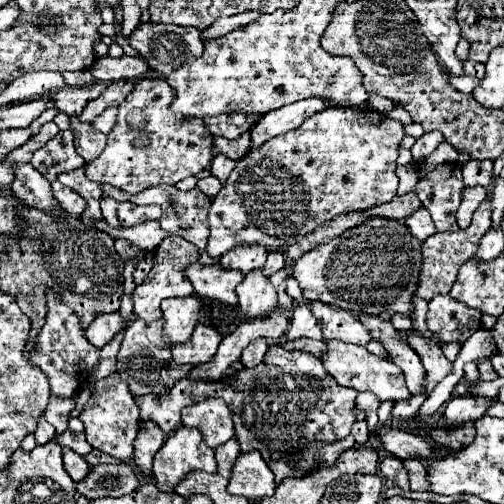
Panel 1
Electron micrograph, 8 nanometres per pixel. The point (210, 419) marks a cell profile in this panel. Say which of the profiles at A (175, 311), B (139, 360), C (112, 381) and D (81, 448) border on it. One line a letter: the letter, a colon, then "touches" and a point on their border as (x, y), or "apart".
A: apart
B: apart
C: apart
D: apart

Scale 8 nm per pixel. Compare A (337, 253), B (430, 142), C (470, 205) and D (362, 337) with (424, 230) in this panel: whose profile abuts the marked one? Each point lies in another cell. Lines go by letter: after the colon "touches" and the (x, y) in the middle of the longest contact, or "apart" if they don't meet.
A: touches (411, 231)
B: apart
C: apart
D: apart

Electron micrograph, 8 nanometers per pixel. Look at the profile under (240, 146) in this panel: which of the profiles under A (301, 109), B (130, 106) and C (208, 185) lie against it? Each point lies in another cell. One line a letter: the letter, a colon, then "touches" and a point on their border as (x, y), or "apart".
A: touches (250, 141)
B: touches (212, 146)
C: apart

